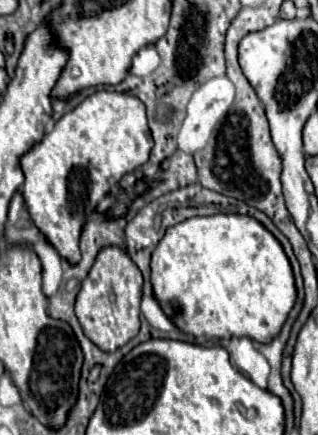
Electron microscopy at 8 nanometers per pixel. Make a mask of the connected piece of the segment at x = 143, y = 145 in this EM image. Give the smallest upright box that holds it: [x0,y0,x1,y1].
[20,90,154,266]

